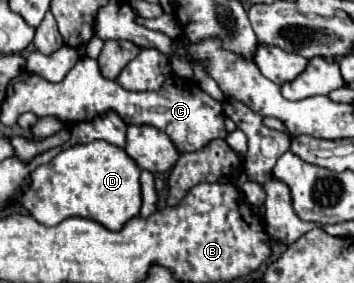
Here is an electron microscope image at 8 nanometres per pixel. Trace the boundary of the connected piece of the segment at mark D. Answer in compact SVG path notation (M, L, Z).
M106 141L74 145L30 173L32 185L20 197L20 205L24 205L42 225L58 225L68 217L86 217L110 231L120 231L140 213L140 171L142 169L134 165L134 159L124 149Z

